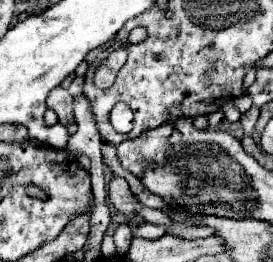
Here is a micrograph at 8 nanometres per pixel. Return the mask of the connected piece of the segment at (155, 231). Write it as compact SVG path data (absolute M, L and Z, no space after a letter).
M142 224L136 228L134 236L140 236L140 238L146 238L146 240L158 240L162 238L164 234L168 234L168 228L166 226L156 226L156 224Z

